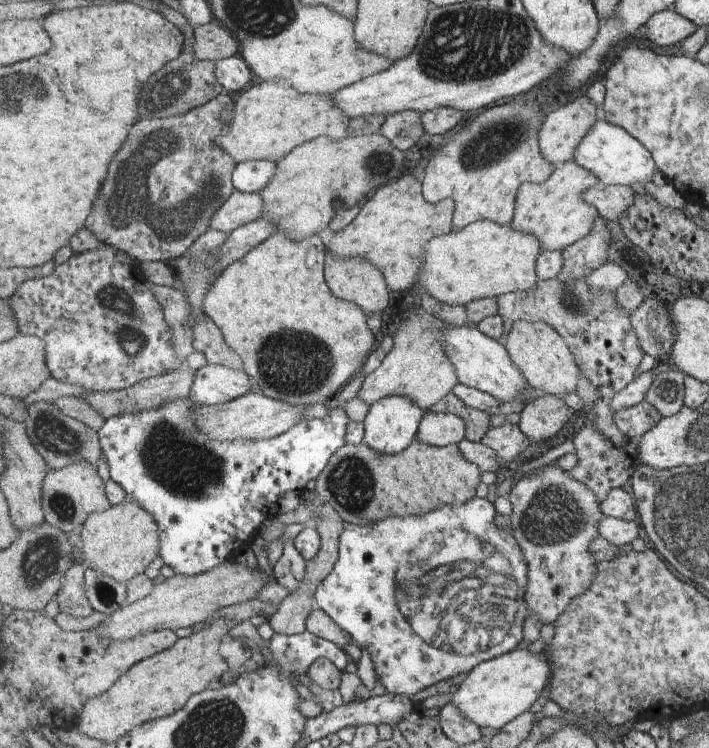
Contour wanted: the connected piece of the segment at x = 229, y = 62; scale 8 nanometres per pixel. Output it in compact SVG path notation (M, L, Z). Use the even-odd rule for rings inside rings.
M239 54L214 63L217 79L227 91L238 95L250 87L253 74Z

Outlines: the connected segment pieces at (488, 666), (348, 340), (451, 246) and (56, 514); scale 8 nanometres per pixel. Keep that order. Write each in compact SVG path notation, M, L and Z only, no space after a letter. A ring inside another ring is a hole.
M516 649L473 668L453 692L450 702L477 726L500 731L528 712L539 700L539 696L547 694L552 676L551 666L550 661L541 653Z
M278 232L247 256L229 265L205 298L205 312L209 312L223 332L227 344L242 357L245 371L255 381L256 388L270 398L287 401L293 406L306 408L318 403L332 403L363 368L365 358L377 342L369 328L365 310L355 302L333 296L326 280L326 254L327 248L325 242L321 242L321 236L293 240L287 238L285 232ZM269 314L273 324L267 322ZM269 334L281 334L285 340L273 340Z
M491 220L475 222L463 230L454 230L453 234L436 237L431 240L431 246L427 244L425 252L425 264L423 264L423 276L417 278L412 288L418 295L420 289L424 289L435 300L455 306L466 307L475 300L483 298L499 297L512 291L530 291L538 286L537 260L543 252L541 240L533 234L525 234L515 230L511 225L497 224Z
M74 460L65 468L50 470L43 486L43 509L46 513L46 522L68 535L77 534L87 523L90 515L106 512L112 508L107 498L106 484L99 476L97 468L89 462Z

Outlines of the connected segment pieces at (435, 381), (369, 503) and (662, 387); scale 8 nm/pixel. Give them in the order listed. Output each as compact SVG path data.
M425 308L408 310L406 319L393 334L394 345L382 363L363 379L358 397L373 406L389 396L407 396L423 412L431 411L441 400L450 395L459 383L458 372L447 352L443 350L442 335L448 324Z
M415 439L411 447L393 456L375 452L367 443L346 444L331 458L330 464L319 476L315 493L339 512L346 523L367 525L391 517L423 516L443 505L464 504L475 498L477 486L481 484L481 473L477 464L463 456L458 445L435 447Z
M664 368L650 387L646 401L653 404L662 417L678 414L685 407L685 378L679 370L669 372Z

